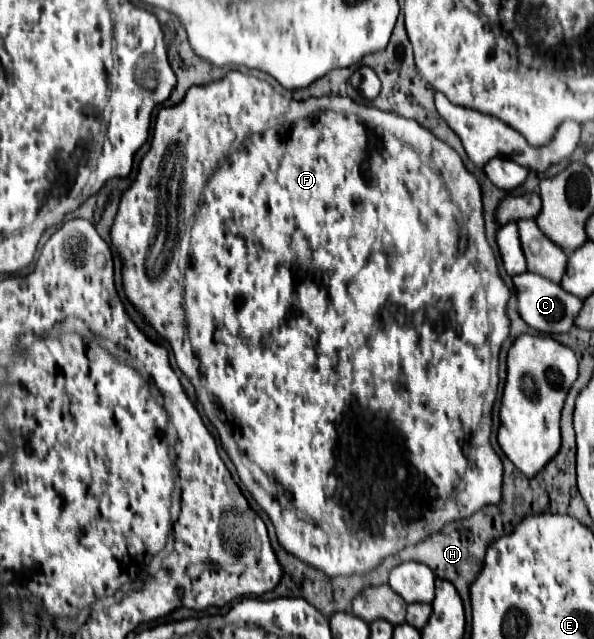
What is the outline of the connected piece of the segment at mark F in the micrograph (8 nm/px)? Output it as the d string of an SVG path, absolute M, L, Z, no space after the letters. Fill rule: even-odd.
M228 72L222 80L190 88L182 104L162 108L158 112L152 148L140 162L134 184L120 200L112 226L112 242L124 260L124 290L128 300L152 324L152 328L170 342L180 370L194 384L197 401L208 420L216 426L220 442L232 458L243 486L248 488L258 506L270 516L278 542L286 548L286 552L294 554L306 564L312 564L314 568L320 568L328 576L366 574L386 556L396 554L408 544L414 546L428 534L438 532L446 522L468 518L482 506L500 502L502 462L492 450L490 436L492 409L498 390L498 350L508 338L510 324L506 318L510 290L498 276L494 252L484 236L480 184L472 174L466 172L460 156L450 146L444 148L441 140L440 144L428 144L428 156L424 156L424 160L444 164L444 168L432 176L432 172L420 164L416 144L412 144L412 140L404 140L402 144L398 138L394 138L386 124L382 124L384 112L376 108L358 104L358 114L354 112L352 116L344 116L344 112L318 112L314 116L304 116L304 102L286 100L272 90L268 82L242 72ZM284 122L290 122L290 146L288 128L280 128ZM238 148L240 152L232 154ZM460 242L464 252L468 250L466 256L472 256L480 264L480 276L474 262L462 260L464 252L460 250ZM462 304L466 304L470 312L458 312L462 310L458 308ZM184 340L188 340L192 350L184 346ZM470 441L473 447L476 445L472 464L464 452L464 446ZM350 514L356 514L356 530L342 530L342 526L350 528ZM304 516L308 516L308 524L316 524L320 532L304 532Z

